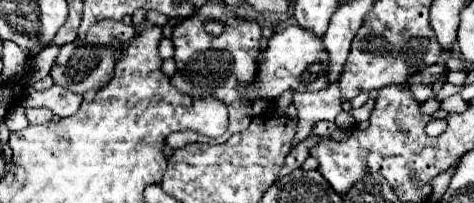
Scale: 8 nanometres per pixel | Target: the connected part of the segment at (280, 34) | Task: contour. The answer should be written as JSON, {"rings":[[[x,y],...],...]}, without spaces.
{"rings":[[[288,26],[284,30],[278,30],[268,40],[266,50],[262,52],[260,66],[256,72],[256,78],[252,84],[240,86],[240,100],[254,104],[256,100],[278,100],[282,92],[288,88],[294,92],[314,92],[326,88],[326,70],[328,68],[328,54],[322,46],[322,40],[316,38],[310,30],[304,30],[300,26]]]}

